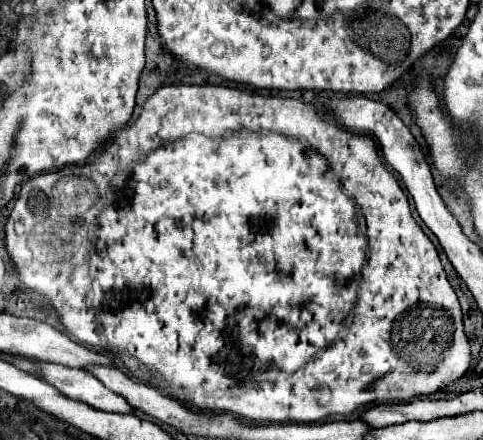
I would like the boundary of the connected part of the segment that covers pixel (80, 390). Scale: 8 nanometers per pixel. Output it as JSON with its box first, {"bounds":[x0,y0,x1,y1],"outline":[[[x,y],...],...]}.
{"bounds":[30,358,132,414],"outline":[[[30,358],[30,360],[40,368],[42,378],[54,388],[58,388],[62,394],[66,394],[68,398],[82,400],[92,408],[98,408],[104,412],[120,412],[120,414],[132,412],[132,406],[124,398],[106,390],[106,386],[86,370],[68,368],[64,364],[44,362],[36,358]]]}

